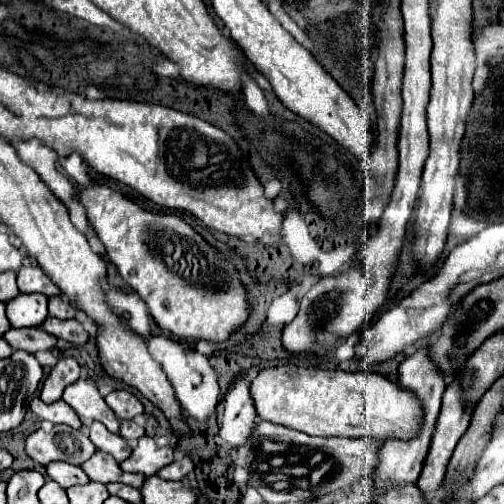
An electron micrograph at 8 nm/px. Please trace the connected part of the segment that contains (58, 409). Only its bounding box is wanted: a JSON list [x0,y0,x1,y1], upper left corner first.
[30,397,80,429]

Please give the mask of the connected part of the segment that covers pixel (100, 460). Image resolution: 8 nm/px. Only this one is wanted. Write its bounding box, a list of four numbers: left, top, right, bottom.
[82,451,146,489]

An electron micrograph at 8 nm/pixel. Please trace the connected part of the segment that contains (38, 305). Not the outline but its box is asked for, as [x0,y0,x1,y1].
[6,293,48,327]

